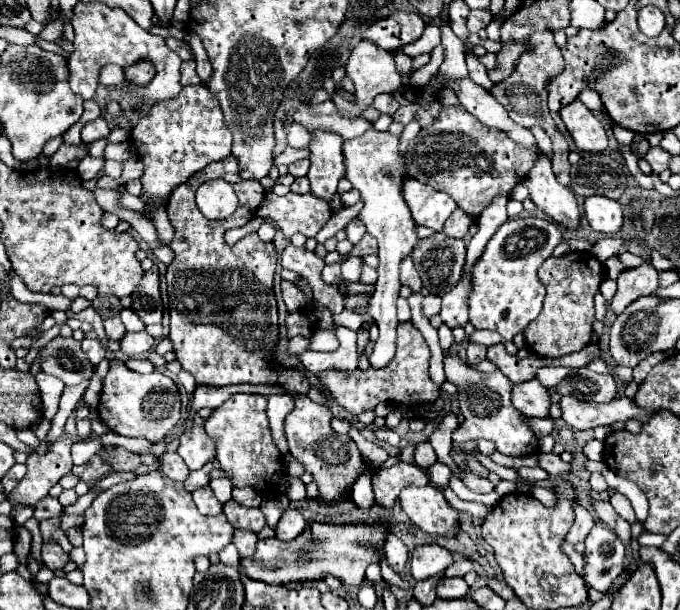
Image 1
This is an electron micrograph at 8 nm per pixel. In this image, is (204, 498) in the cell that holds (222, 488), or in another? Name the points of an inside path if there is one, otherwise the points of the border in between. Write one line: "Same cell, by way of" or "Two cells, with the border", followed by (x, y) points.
Two cells, with the border (210, 484), (212, 491), (216, 496), (216, 499), (218, 499), (218, 501), (220, 501), (220, 503), (222, 503), (223, 506)

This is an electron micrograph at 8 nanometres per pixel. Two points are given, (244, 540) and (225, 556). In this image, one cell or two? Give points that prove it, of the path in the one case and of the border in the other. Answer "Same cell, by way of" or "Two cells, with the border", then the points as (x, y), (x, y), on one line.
Two cells, with the border (233, 542), (234, 545), (236, 545), (241, 558)

